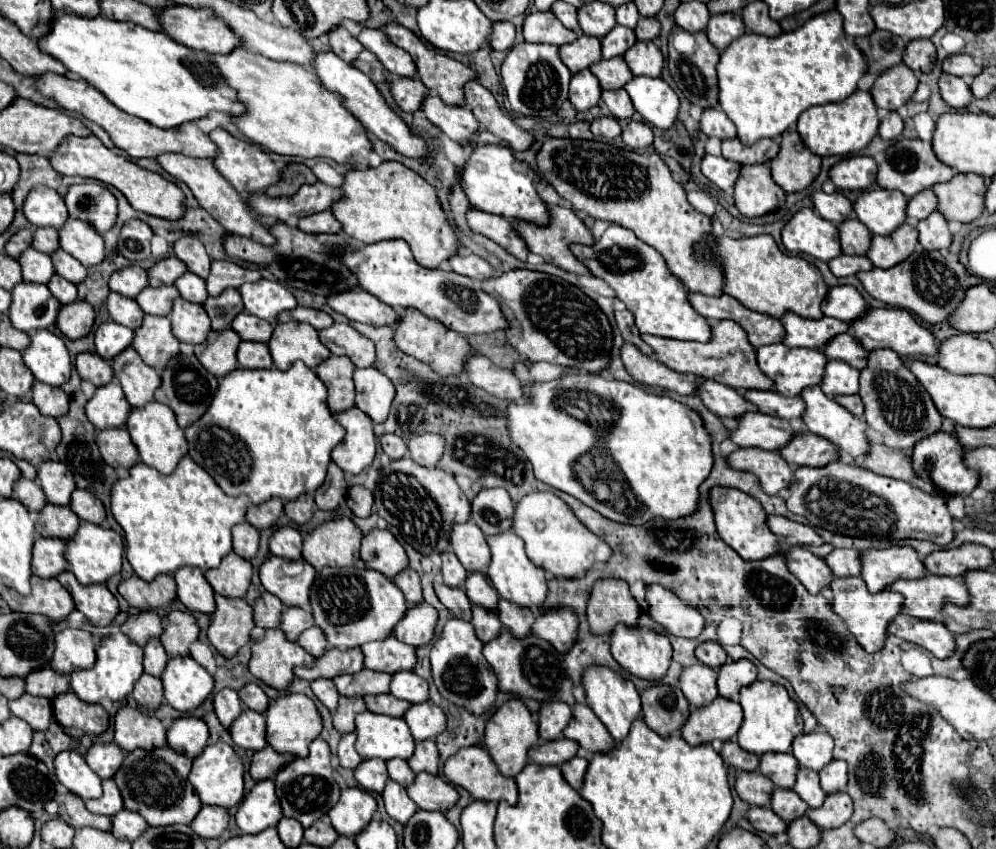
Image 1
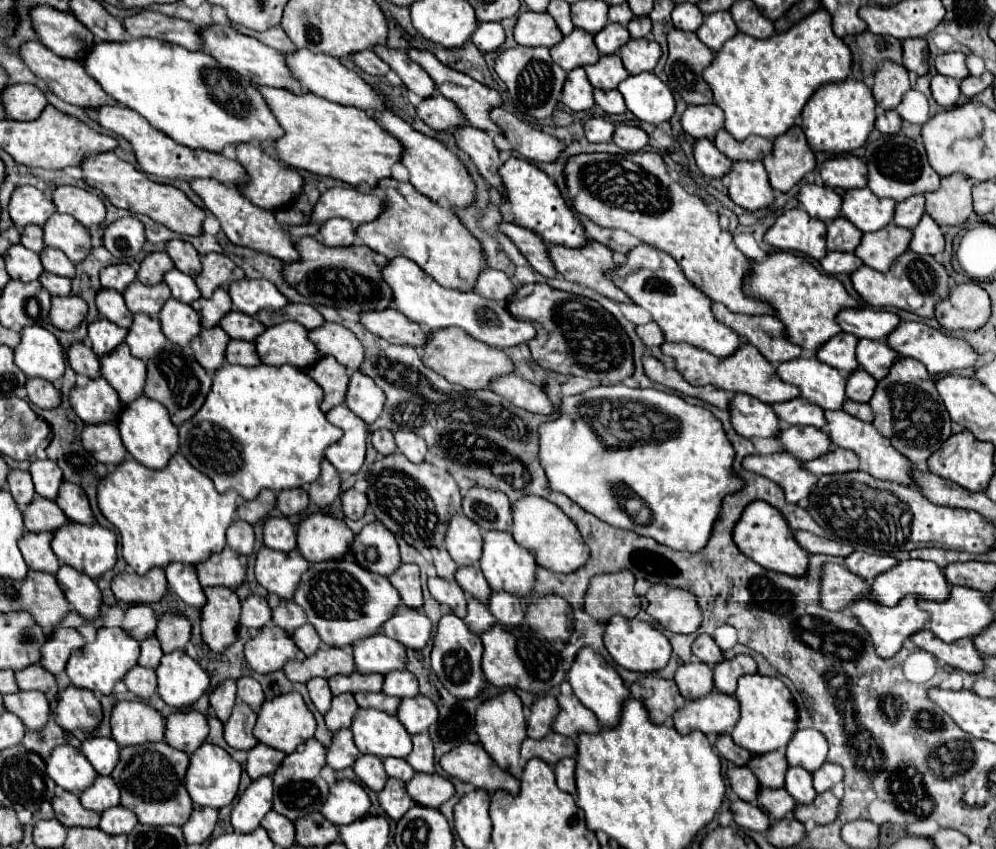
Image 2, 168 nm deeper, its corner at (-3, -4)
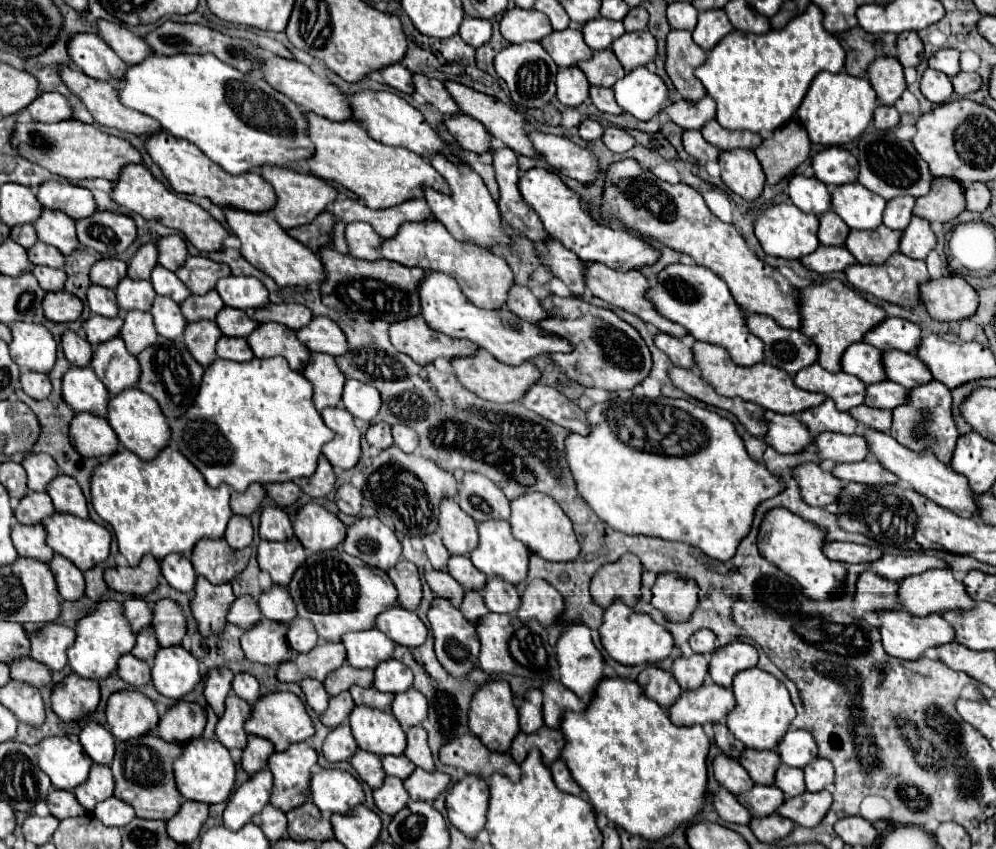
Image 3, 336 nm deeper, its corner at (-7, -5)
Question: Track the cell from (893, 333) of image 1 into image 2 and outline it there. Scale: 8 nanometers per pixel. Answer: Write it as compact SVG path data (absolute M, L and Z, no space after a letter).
M901 321L899 327L895 327L895 331L891 331L891 335L887 335L885 343L889 347L893 347L893 351L897 351L899 355L921 361L927 367L927 371L931 371L931 375L973 367L979 357L963 339L949 337L949 335L927 327L925 323L917 323L917 321Z

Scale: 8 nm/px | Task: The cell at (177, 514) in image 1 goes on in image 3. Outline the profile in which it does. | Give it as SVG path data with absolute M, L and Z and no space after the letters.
M165 446L159 456L153 460L141 460L127 448L119 448L117 454L109 456L107 462L101 462L95 472L91 474L91 504L95 512L111 524L119 552L127 558L129 566L137 566L141 556L153 554L157 560L165 558L167 554L179 552L179 554L191 554L193 546L203 540L219 540L225 534L225 526L231 518L231 508L229 508L229 486L221 484L219 488L209 488L203 482L201 472L175 448Z

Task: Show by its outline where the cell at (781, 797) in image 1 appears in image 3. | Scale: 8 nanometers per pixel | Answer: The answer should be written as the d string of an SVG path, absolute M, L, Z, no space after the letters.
M753 786L747 792L735 794L735 798L749 810L751 816L769 816L777 812L785 796L777 786Z

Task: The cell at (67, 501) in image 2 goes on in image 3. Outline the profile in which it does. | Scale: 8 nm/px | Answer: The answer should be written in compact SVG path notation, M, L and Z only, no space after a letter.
M65 474L55 476L55 480L51 480L47 484L47 494L51 496L57 512L73 514L79 518L89 518L85 496L83 496L79 484L71 476L65 476Z

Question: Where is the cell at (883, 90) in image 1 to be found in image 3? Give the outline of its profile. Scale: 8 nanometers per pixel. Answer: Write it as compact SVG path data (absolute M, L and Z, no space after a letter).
M897 58L873 60L871 68L867 68L867 78L877 92L877 102L885 106L895 104L895 100L899 100L903 90L907 88L903 66Z

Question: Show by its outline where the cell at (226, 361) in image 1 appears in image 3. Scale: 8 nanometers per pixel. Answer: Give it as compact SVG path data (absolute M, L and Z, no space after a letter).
M211 320L191 322L185 328L185 344L189 352L195 356L195 360L203 364L203 368L207 368L217 358L215 344L219 338L221 338L221 330Z

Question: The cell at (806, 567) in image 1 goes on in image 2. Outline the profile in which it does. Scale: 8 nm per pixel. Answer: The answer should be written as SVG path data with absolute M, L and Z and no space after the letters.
M823 563L821 567L821 605L829 611L841 611L867 591L865 579L847 571L837 563Z

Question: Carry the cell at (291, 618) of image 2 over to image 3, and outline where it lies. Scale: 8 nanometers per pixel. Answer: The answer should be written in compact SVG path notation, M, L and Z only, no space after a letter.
M273 584L271 590L265 590L259 600L259 610L265 618L269 620L277 620L277 622L291 622L297 612L295 612L295 604L291 600L291 594L287 592L287 586L277 586Z

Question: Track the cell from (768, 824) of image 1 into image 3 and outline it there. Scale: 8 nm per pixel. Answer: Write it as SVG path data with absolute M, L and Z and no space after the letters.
M717 788L713 792L713 806L715 806L715 812L721 816L721 820L725 820L725 822L749 824L749 820L751 820L751 814L747 812L747 808L741 806L737 802L737 798L731 792L727 792L725 788Z

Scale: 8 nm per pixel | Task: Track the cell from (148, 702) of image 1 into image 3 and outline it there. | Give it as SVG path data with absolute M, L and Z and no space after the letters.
M133 654L119 656L117 676L131 686L145 686L151 682L151 668L145 660L135 658Z

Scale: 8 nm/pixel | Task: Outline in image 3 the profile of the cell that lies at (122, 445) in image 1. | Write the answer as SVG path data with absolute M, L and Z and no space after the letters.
M87 412L73 416L69 436L75 450L85 458L107 458L119 448L119 440L109 422Z

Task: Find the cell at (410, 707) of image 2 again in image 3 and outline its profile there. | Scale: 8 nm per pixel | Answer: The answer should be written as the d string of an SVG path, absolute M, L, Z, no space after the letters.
M409 688L407 692L395 694L391 712L397 718L397 722L407 730L411 726L421 724L427 718L427 698L415 688Z

